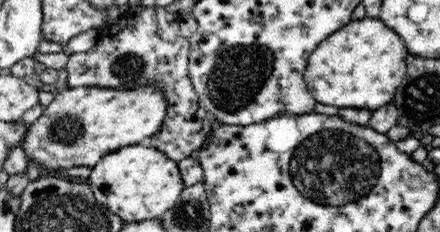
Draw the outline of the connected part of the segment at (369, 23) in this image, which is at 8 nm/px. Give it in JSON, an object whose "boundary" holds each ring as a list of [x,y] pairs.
{"boundary":[[[364,17],[351,20],[327,36],[308,57],[304,78],[310,92],[320,104],[336,106],[336,108],[368,108],[369,111],[382,108],[392,103],[394,92],[403,82],[407,72],[407,56],[409,55],[404,41],[392,29],[388,28],[379,18]]]}

